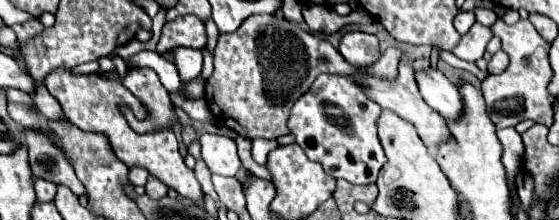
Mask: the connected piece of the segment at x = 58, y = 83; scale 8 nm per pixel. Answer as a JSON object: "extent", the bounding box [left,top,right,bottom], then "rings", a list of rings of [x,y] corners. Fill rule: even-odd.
{"extent":[43,68,203,204],"rings":[[[55,68],[53,72],[49,72],[49,76],[45,76],[43,84],[45,84],[45,88],[49,88],[51,96],[55,96],[59,100],[65,116],[83,132],[103,134],[109,140],[111,150],[115,152],[115,156],[121,162],[125,162],[127,166],[147,168],[149,174],[161,178],[165,184],[169,184],[169,188],[177,190],[183,198],[189,198],[193,204],[203,202],[201,186],[199,186],[193,170],[185,166],[185,160],[179,154],[177,138],[175,138],[173,130],[167,126],[167,128],[153,130],[149,134],[137,134],[131,130],[131,126],[127,124],[123,114],[117,110],[117,104],[125,102],[127,106],[131,106],[131,110],[135,112],[135,116],[139,120],[147,118],[145,106],[119,80],[109,80],[109,78],[103,78],[101,74],[73,74],[67,68]]]}

